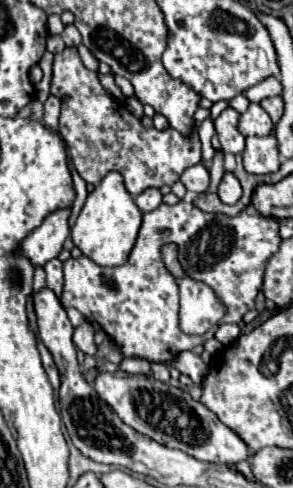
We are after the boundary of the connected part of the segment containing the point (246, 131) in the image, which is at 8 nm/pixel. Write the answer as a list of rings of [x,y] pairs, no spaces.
[[[249,104],[249,108],[239,116],[237,128],[243,136],[251,136],[251,134],[267,136],[273,132],[271,118],[267,116],[267,112],[259,104]]]

